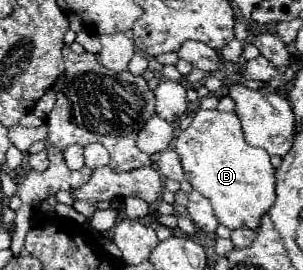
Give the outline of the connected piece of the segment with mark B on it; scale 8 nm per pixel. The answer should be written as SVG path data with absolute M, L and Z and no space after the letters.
M197 110L187 130L175 138L175 150L181 156L185 178L213 206L219 224L229 230L259 228L261 216L273 206L275 178L269 154L263 148L253 148L245 142L241 124L233 112Z

